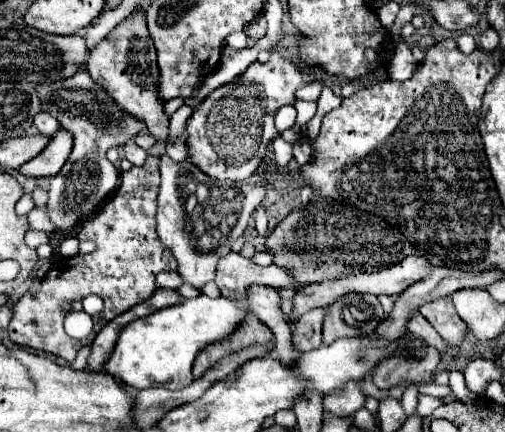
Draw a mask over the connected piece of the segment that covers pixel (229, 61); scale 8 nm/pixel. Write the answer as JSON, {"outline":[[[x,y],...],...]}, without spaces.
{"outline":[[[246,47],[242,51],[236,51],[232,57],[222,57],[218,67],[216,67],[216,71],[210,77],[204,79],[200,91],[194,97],[186,99],[184,103],[188,103],[192,109],[196,109],[196,105],[204,99],[204,95],[208,95],[210,91],[218,89],[224,83],[234,81],[234,77],[240,77],[246,71],[246,67],[256,61],[256,57],[258,57],[258,49],[256,47],[252,47],[252,49]]]}

